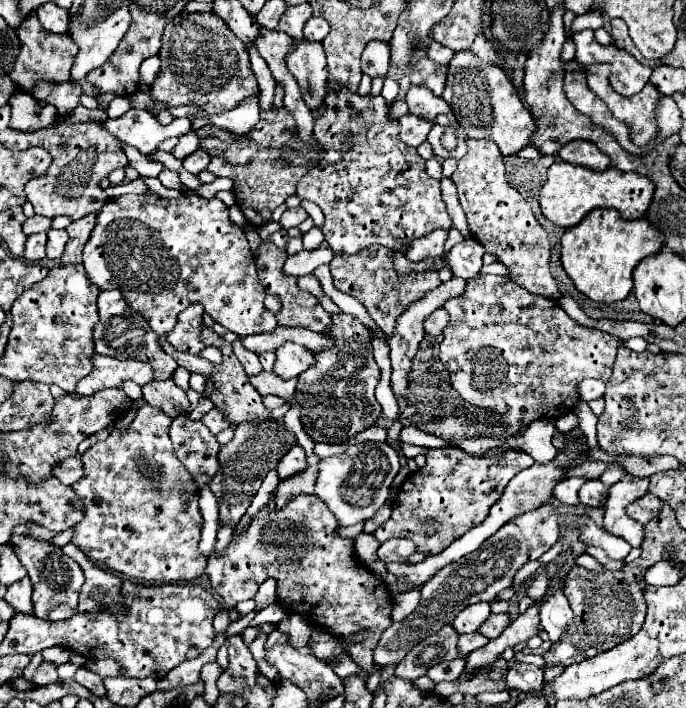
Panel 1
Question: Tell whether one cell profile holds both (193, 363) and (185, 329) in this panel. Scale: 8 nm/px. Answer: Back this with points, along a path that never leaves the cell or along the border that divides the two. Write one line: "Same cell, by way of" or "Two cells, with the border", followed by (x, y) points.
Two cells, with the border (167, 336), (167, 338), (169, 338), (169, 342), (173, 345), (173, 348), (178, 349), (178, 351), (189, 353), (192, 355), (199, 355)

